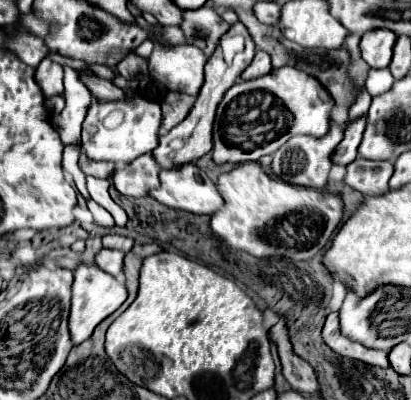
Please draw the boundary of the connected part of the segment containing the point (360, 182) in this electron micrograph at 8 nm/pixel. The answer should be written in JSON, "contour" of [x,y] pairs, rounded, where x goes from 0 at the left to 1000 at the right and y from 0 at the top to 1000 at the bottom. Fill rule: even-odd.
{"contour":[[[869,393],[844,413],[839,458],[888,488],[932,488],[946,478],[946,448],[956,438],[951,403],[898,403]]]}

